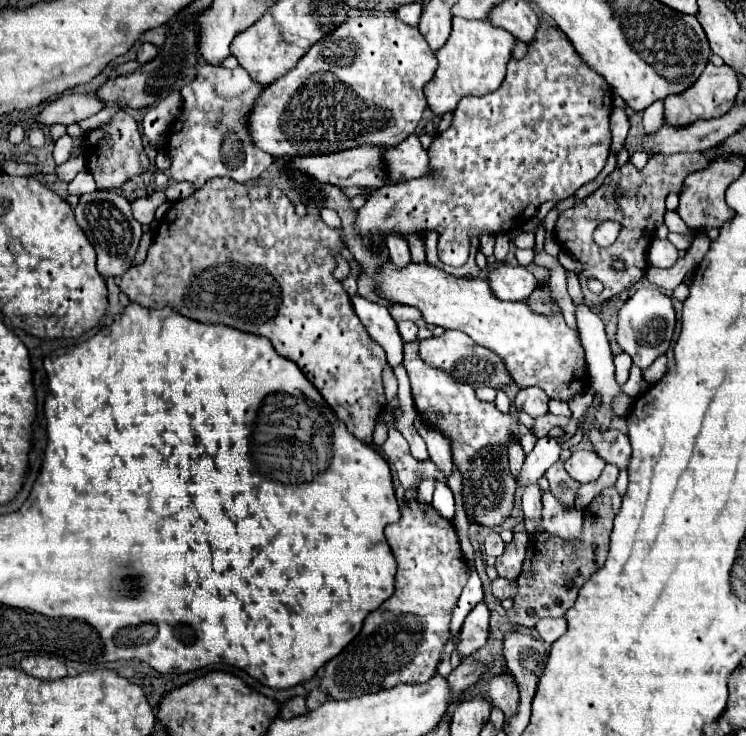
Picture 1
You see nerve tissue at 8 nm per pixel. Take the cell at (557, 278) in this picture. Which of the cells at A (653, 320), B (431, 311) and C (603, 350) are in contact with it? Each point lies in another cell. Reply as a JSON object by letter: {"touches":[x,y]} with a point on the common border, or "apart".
{"A":"apart","B":{"touches":[565,321]},"C":{"touches":[575,317]}}

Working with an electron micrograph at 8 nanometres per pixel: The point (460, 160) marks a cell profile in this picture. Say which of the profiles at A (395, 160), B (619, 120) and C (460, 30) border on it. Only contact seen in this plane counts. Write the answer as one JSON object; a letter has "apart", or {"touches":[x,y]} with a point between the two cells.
{"A":{"touches":[418,177]},"B":{"touches":[609,128]},"C":{"touches":[485,93]}}

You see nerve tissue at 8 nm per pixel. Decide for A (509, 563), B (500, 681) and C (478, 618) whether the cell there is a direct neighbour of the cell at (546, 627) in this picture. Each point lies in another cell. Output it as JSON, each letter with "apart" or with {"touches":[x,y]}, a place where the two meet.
{"A":"apart","B":"apart","C":"apart"}

